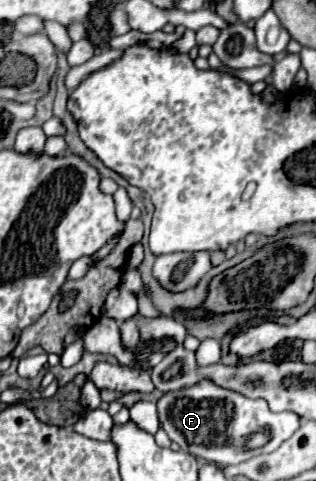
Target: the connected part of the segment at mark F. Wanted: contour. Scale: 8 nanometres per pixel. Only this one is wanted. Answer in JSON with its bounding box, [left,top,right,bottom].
[158,381,300,465]

